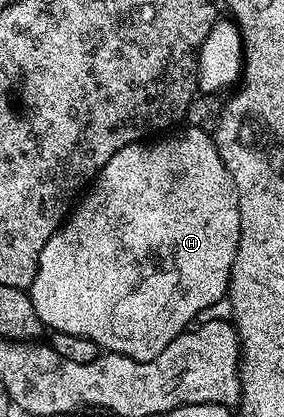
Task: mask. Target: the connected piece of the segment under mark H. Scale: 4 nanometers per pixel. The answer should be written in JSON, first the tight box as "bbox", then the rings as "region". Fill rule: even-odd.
{"bbox":[28,126,240,363],"region":[[[187,126],[185,130],[179,135],[167,134],[153,141],[130,143],[124,149],[117,151],[98,172],[89,190],[81,196],[82,204],[80,204],[80,199],[69,218],[50,238],[48,245],[44,245],[40,253],[36,281],[28,289],[30,300],[40,317],[43,328],[51,332],[63,331],[64,333],[76,333],[80,337],[88,337],[96,341],[96,345],[103,352],[126,355],[129,359],[143,363],[164,353],[164,349],[168,349],[173,339],[187,330],[201,316],[203,309],[227,298],[230,270],[234,264],[236,249],[240,241],[238,196],[234,194],[234,182],[220,157],[213,134],[203,131],[200,127]]]}

